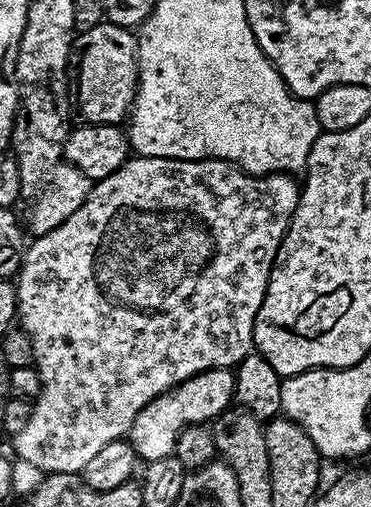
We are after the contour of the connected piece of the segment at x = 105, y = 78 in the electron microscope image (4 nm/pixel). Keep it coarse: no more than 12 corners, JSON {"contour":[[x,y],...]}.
{"contour":[[77,33],[68,100],[90,125],[120,125],[136,97],[136,33]]}

